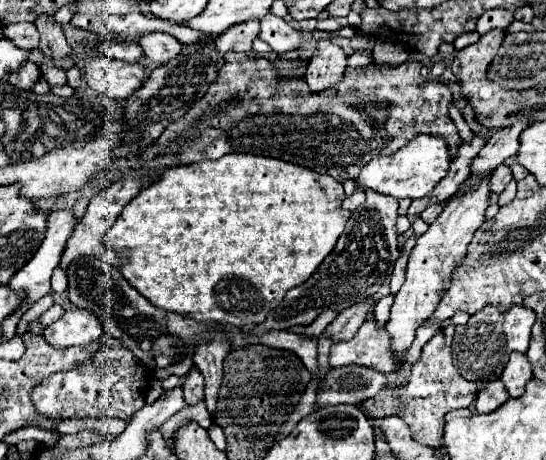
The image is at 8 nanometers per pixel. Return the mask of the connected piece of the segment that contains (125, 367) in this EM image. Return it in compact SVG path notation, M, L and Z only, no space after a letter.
M108 339L94 355L94 361L80 365L66 373L54 373L32 391L32 401L42 415L72 419L72 417L120 417L130 419L144 405L146 391L150 387L152 373L140 365L134 353L120 345L116 339Z

